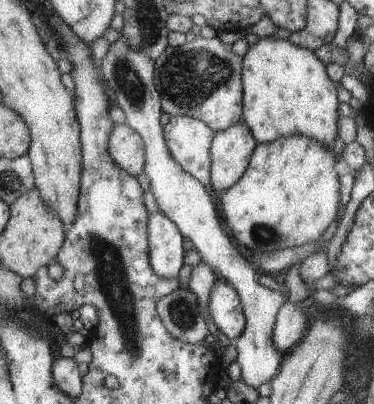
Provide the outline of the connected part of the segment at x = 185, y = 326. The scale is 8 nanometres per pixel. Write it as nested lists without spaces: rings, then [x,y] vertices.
[[[175,289],[158,299],[156,309],[170,335],[184,343],[202,344],[209,334],[206,320],[200,315],[196,294],[189,289]]]

